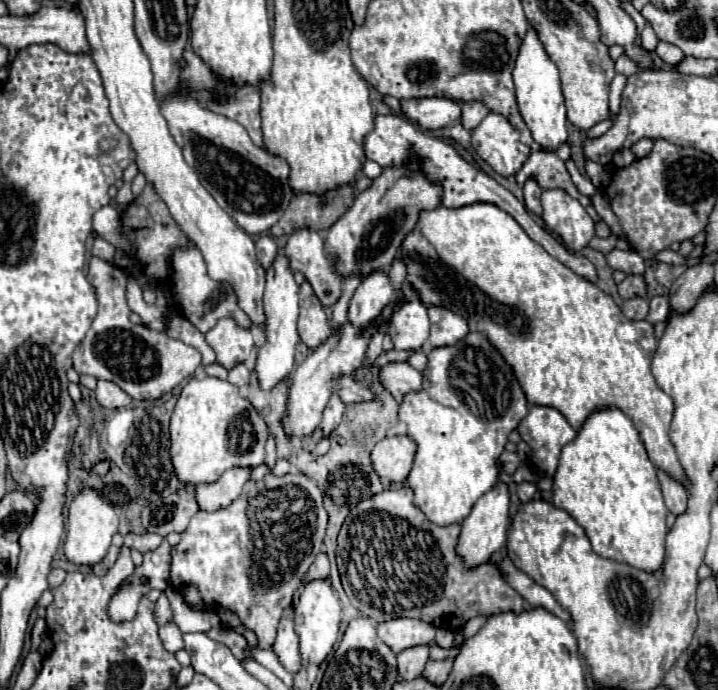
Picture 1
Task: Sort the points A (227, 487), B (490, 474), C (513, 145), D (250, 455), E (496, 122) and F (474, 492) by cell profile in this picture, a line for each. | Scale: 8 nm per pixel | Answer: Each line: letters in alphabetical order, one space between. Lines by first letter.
A
B F
C E
D

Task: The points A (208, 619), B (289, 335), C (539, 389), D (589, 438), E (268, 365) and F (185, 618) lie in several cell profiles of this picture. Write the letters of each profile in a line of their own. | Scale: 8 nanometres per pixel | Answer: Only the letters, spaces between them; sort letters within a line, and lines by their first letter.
A F
B E
C
D

